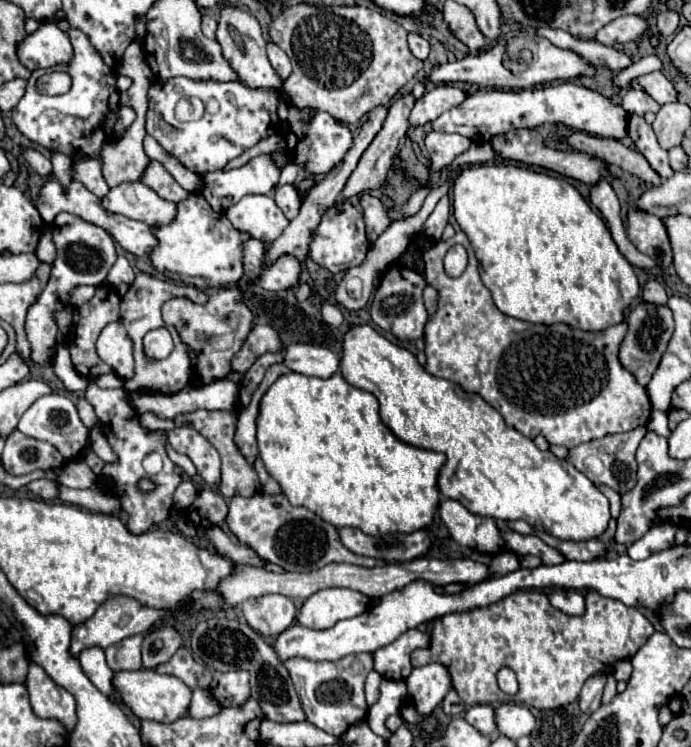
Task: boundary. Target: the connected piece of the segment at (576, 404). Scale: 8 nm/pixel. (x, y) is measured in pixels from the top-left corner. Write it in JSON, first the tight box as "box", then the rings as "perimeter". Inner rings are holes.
{"box":[423,229,653,449],"perimeter":[[[457,229],[457,233],[449,241],[433,245],[423,255],[423,259],[425,279],[439,291],[437,311],[429,317],[425,325],[427,373],[447,381],[455,381],[467,393],[477,393],[505,417],[507,425],[515,427],[525,437],[533,439],[535,435],[543,435],[551,445],[563,445],[567,449],[611,433],[627,433],[635,427],[645,427],[649,423],[653,407],[645,387],[635,381],[635,375],[631,371],[619,365],[619,345],[627,333],[625,321],[605,331],[587,333],[563,323],[535,325],[503,315],[495,307],[491,291],[483,285],[479,277],[475,251],[461,229]],[[457,243],[467,249],[469,265],[461,277],[453,279],[443,271],[443,259],[447,251]]]}

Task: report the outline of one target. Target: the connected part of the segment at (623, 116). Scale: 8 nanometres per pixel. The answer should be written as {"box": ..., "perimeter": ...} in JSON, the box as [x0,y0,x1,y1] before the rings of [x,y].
{"box":[431,83,627,143],"perimeter":[[[559,83],[549,87],[503,91],[503,89],[477,89],[473,95],[467,93],[465,101],[431,125],[435,131],[459,133],[475,143],[487,143],[495,135],[509,133],[511,129],[535,129],[543,123],[563,123],[573,131],[583,131],[597,137],[623,139],[627,137],[627,113],[621,105],[607,101],[601,93],[575,83]]]}

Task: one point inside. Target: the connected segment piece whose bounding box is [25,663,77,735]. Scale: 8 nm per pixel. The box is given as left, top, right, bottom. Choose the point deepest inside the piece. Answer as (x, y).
(50, 701)

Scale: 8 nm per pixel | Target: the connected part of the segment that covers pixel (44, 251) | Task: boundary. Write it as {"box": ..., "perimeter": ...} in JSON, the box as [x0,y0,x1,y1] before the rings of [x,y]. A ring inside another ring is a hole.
{"box":[37,231,55,265],"perimeter":[[[45,231],[41,235],[41,241],[39,241],[39,247],[37,247],[37,257],[39,261],[47,261],[47,265],[53,265],[55,261],[55,243],[51,241],[51,233]]]}

